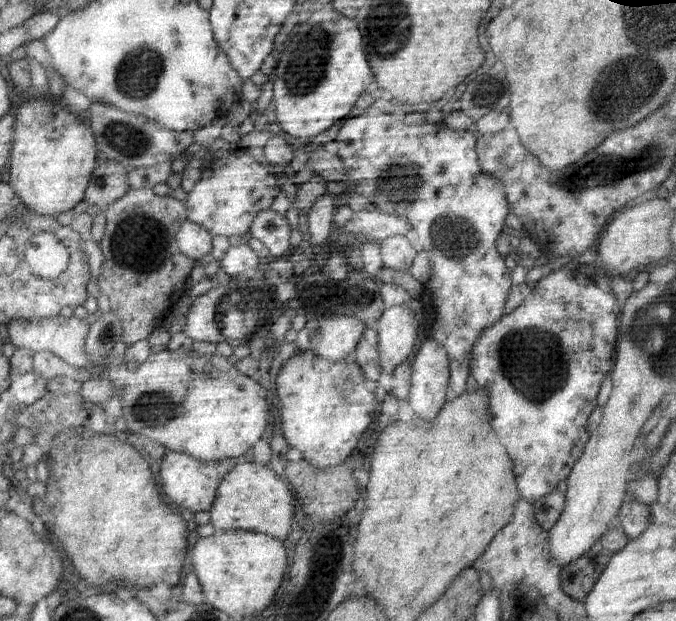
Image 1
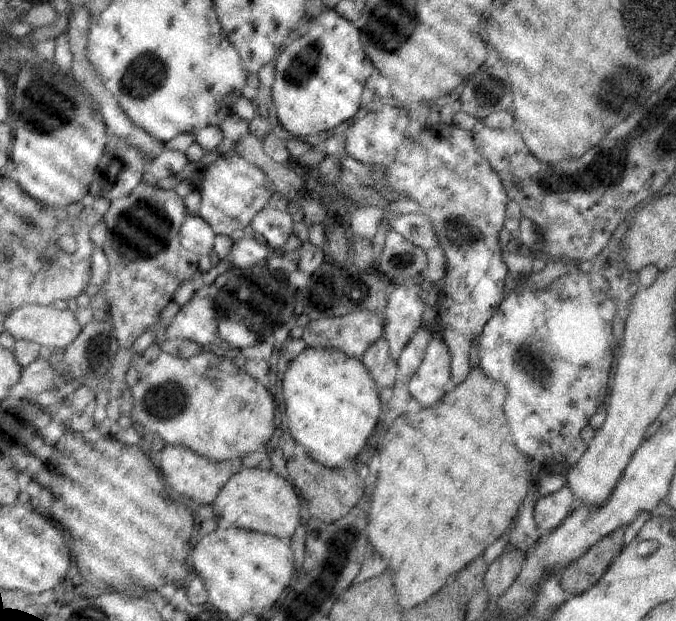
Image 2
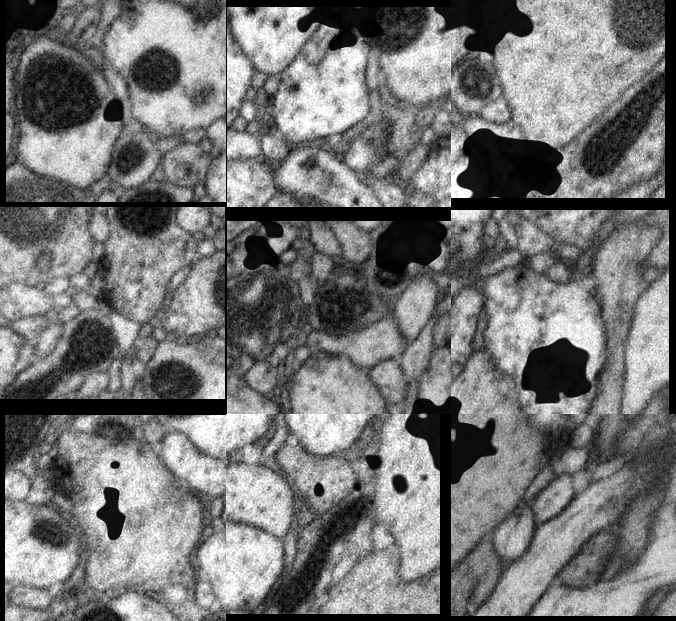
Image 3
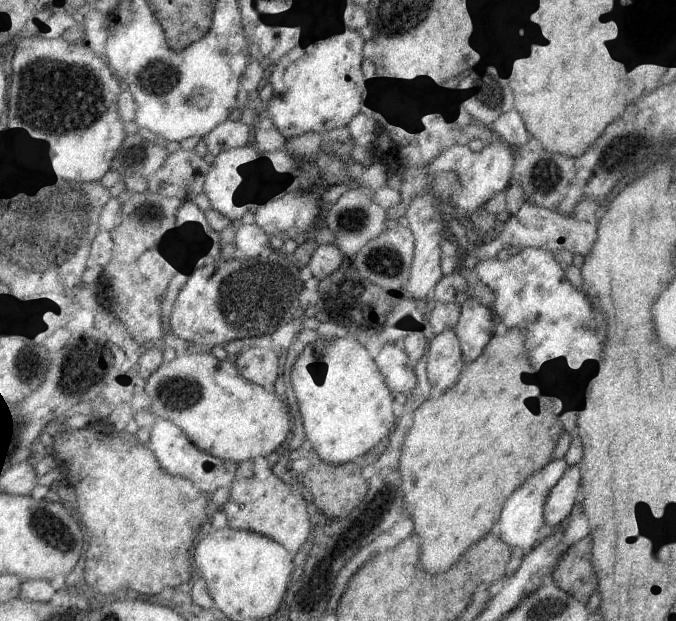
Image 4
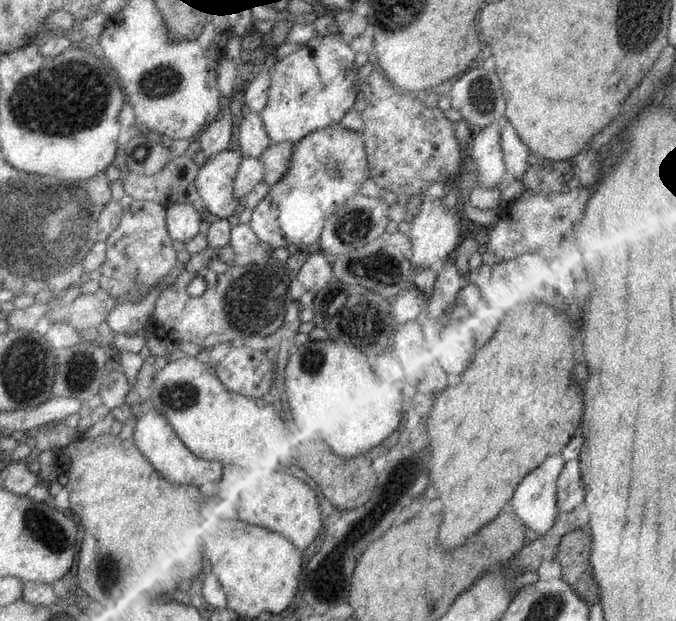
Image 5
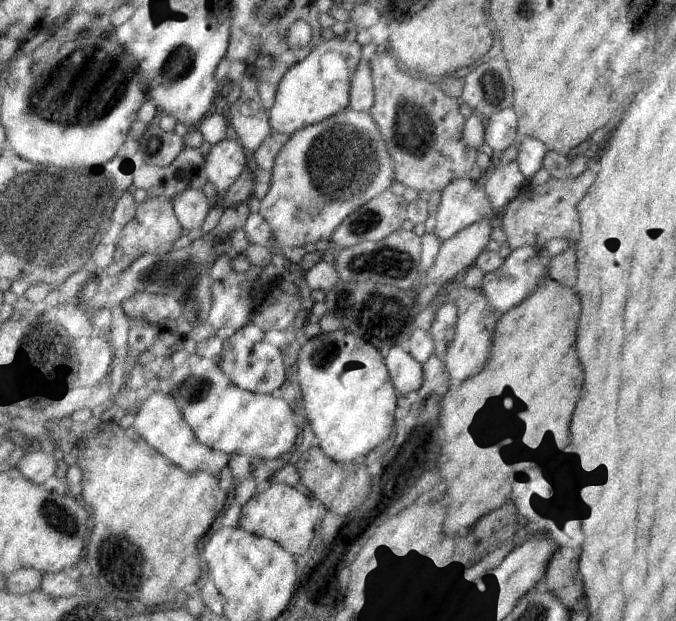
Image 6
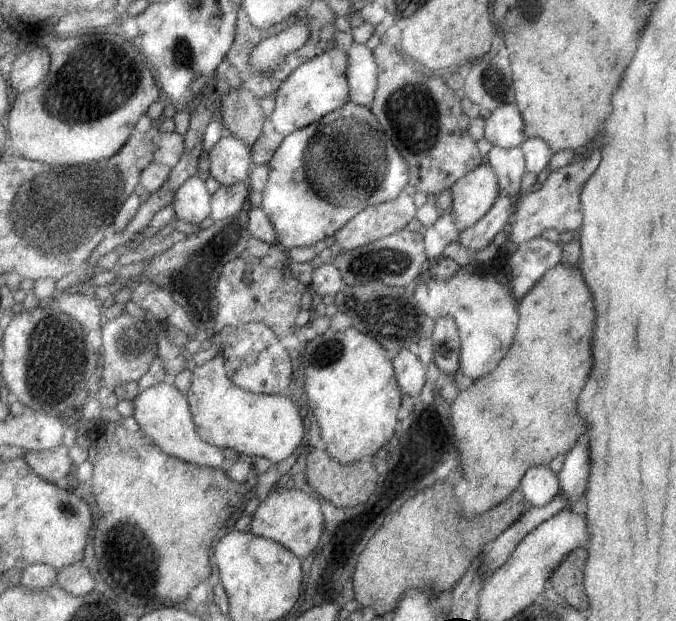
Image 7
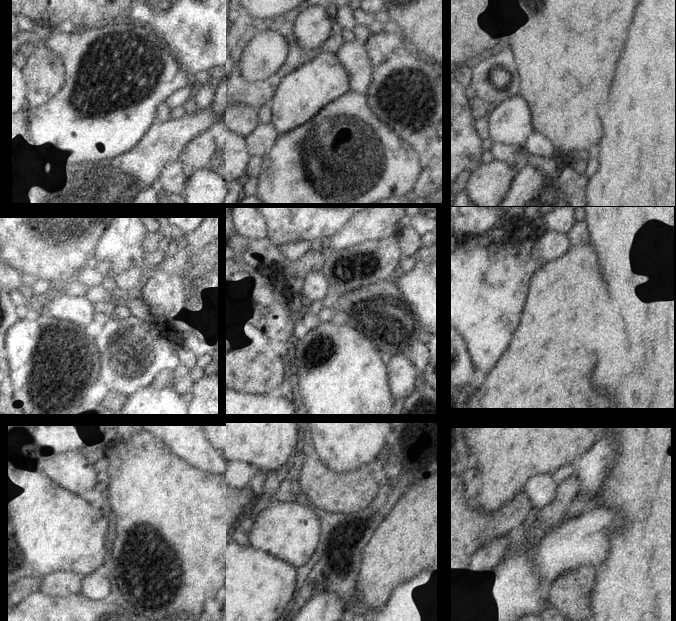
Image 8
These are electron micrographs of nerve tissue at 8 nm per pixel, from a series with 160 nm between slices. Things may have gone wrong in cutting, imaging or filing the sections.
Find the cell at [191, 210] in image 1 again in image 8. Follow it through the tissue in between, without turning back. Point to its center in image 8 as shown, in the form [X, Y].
[227, 154]

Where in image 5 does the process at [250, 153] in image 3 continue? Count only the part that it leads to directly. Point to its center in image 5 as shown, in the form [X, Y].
[218, 138]

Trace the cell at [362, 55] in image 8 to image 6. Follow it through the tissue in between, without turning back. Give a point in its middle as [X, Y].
[363, 97]

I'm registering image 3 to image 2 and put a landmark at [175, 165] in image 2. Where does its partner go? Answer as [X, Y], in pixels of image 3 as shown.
[181, 159]

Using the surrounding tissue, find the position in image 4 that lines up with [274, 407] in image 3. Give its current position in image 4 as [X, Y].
[273, 394]

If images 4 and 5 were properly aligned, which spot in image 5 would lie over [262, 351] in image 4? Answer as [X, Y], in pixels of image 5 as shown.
[253, 357]

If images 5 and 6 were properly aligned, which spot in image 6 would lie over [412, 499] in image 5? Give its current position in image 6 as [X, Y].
[403, 505]

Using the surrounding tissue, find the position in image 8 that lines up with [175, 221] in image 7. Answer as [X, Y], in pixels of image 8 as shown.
[168, 232]

